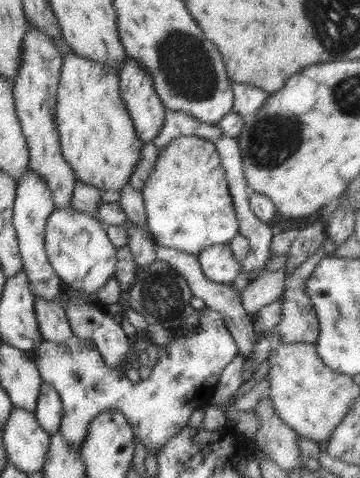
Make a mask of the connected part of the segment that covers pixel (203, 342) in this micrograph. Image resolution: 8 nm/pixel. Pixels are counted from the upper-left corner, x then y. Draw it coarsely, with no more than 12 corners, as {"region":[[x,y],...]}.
{"region":[[223,317],[159,346],[151,375],[108,368],[90,339],[42,339],[35,363],[80,452],[118,409],[146,452],[212,400],[239,353]]}

